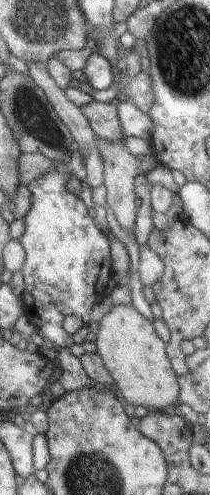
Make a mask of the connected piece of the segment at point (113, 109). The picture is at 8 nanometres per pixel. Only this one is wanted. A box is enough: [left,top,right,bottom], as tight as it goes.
[82,102,127,146]

